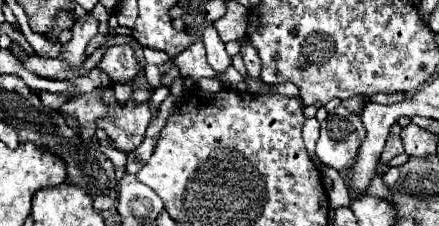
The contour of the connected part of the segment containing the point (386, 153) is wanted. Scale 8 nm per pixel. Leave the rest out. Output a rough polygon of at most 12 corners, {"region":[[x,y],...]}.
{"region":[[393,124],[381,162],[389,168],[389,160],[403,154],[401,128]]}

